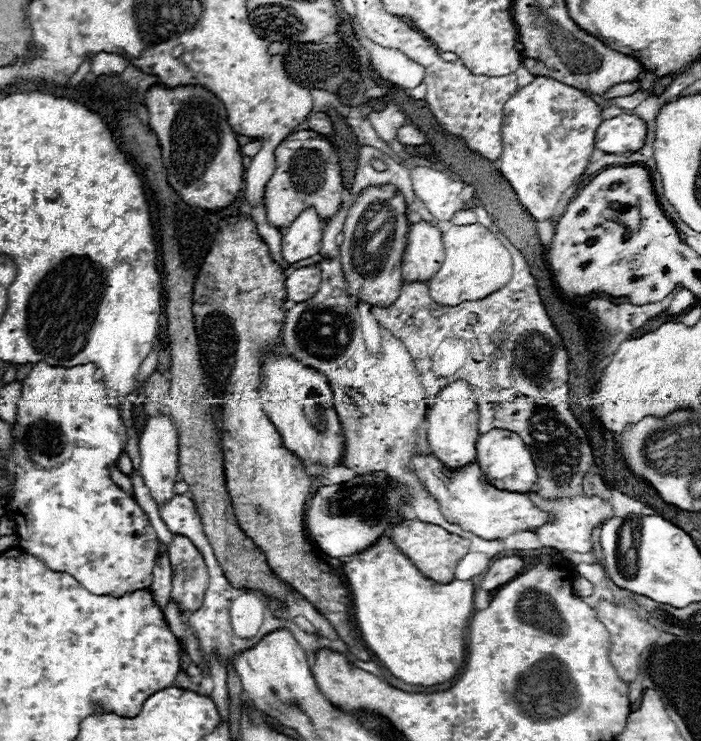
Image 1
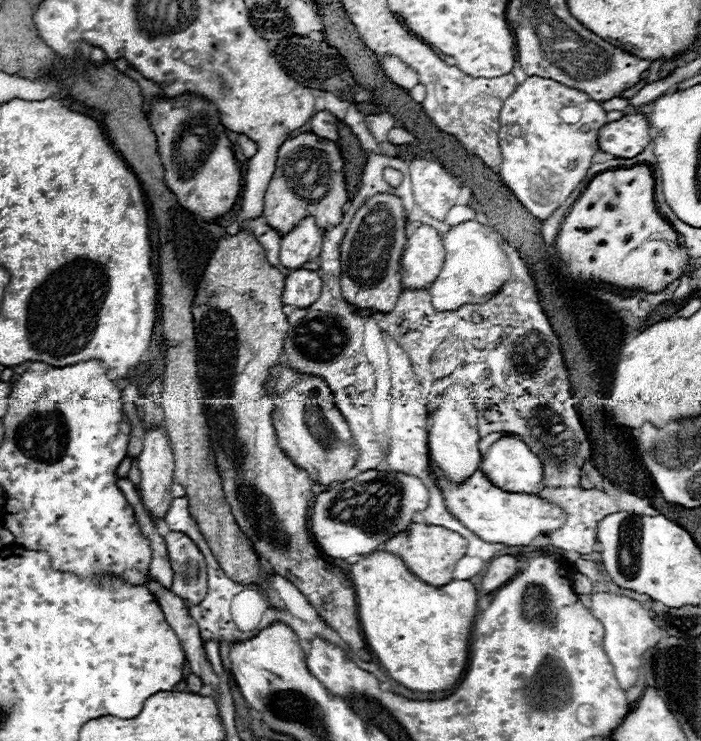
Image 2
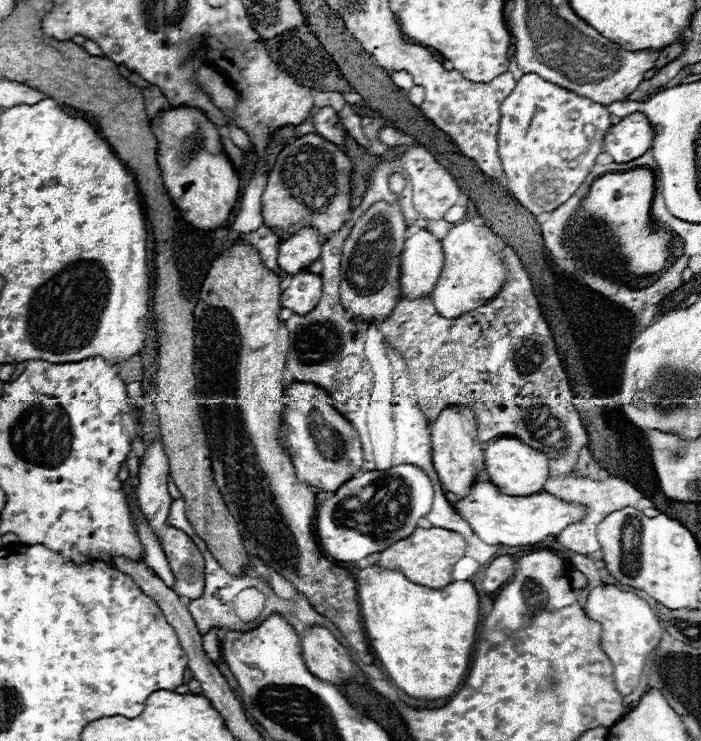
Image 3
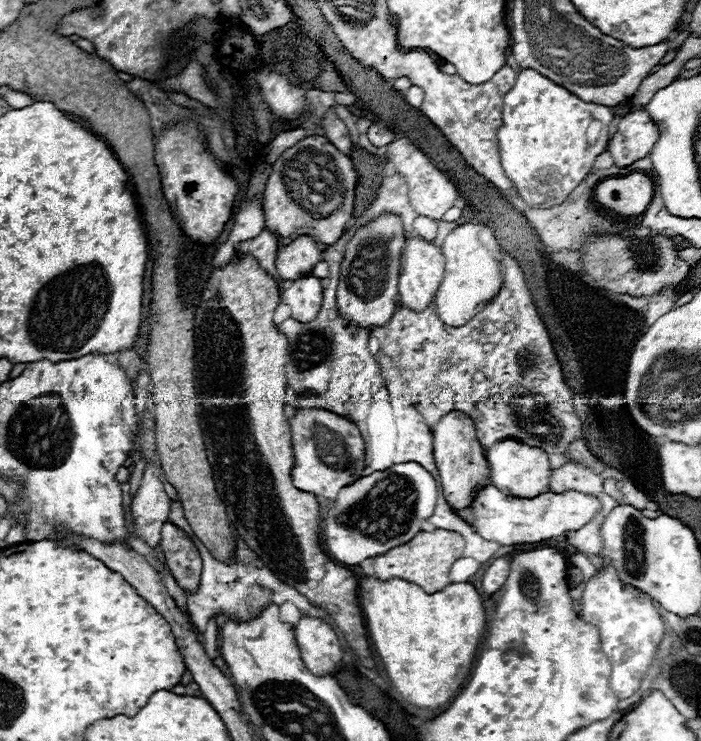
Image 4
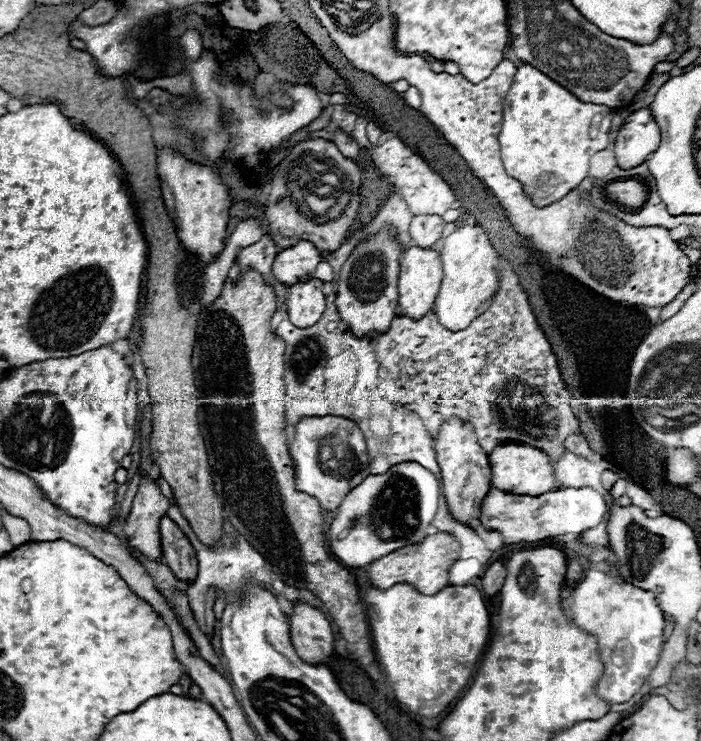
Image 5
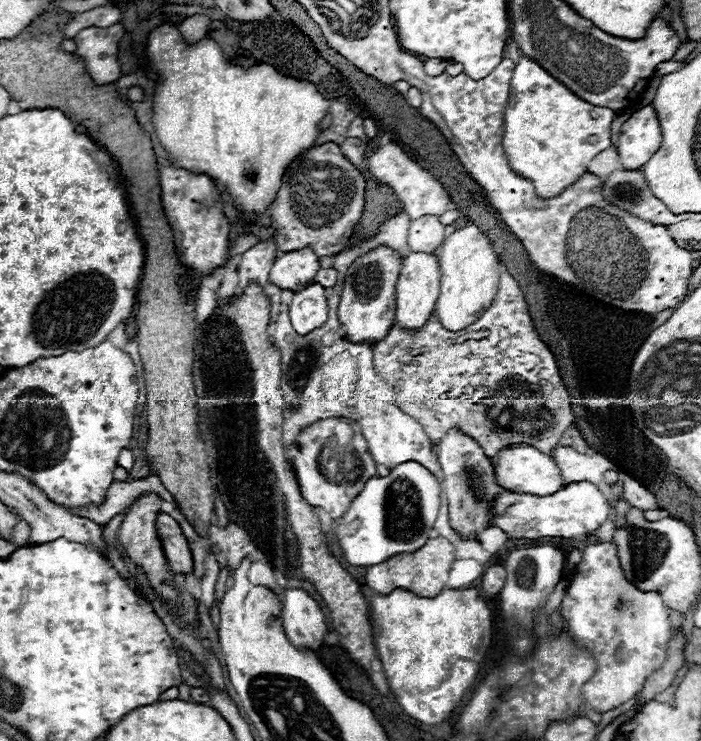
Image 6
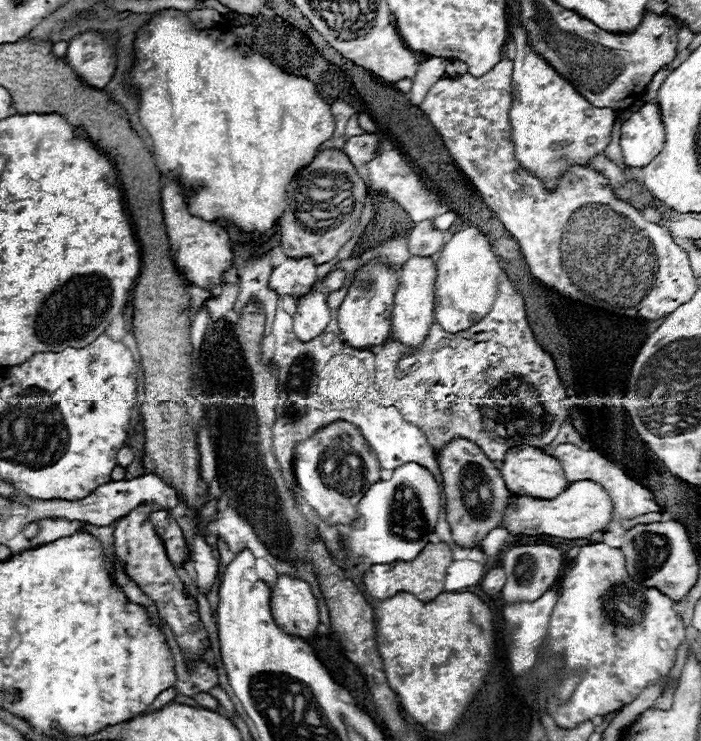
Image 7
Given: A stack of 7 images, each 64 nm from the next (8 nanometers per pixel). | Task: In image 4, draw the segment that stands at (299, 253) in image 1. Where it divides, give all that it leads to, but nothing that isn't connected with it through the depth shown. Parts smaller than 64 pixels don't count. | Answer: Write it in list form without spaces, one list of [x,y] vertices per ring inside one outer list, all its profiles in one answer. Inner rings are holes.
[[[298,236],[292,244],[282,246],[276,256],[276,270],[282,280],[298,280],[308,276],[322,260],[322,246],[310,236]]]

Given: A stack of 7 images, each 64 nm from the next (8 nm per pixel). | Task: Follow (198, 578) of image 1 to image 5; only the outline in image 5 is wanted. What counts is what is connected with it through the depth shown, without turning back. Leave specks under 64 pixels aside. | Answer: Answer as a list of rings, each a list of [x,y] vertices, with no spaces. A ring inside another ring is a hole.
[[[168,516],[160,518],[160,540],[162,540],[166,566],[170,566],[170,570],[180,580],[186,580],[186,582],[194,580],[198,574],[196,552],[190,540],[184,536],[184,532],[178,528],[178,524]]]

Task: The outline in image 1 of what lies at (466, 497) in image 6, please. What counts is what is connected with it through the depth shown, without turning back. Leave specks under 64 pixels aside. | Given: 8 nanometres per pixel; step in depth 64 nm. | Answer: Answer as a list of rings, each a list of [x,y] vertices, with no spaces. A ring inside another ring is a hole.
[[[456,380],[448,384],[428,408],[428,446],[430,454],[436,456],[448,470],[462,470],[468,464],[476,462],[476,440],[478,434],[478,412],[472,396],[470,384],[464,380]]]

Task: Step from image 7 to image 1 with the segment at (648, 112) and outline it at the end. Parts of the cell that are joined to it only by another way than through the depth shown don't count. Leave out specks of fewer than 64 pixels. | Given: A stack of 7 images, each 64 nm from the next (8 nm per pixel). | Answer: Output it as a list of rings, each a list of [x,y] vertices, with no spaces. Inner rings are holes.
[[[634,114],[604,120],[596,130],[596,148],[608,154],[634,154],[646,142],[646,122]]]

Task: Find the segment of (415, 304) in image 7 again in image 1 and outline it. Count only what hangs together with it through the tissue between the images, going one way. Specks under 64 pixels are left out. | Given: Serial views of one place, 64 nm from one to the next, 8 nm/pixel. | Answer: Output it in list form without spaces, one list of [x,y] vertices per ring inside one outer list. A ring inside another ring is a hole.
[[[428,222],[410,226],[406,250],[402,256],[402,280],[404,282],[428,282],[444,260],[442,234]]]

